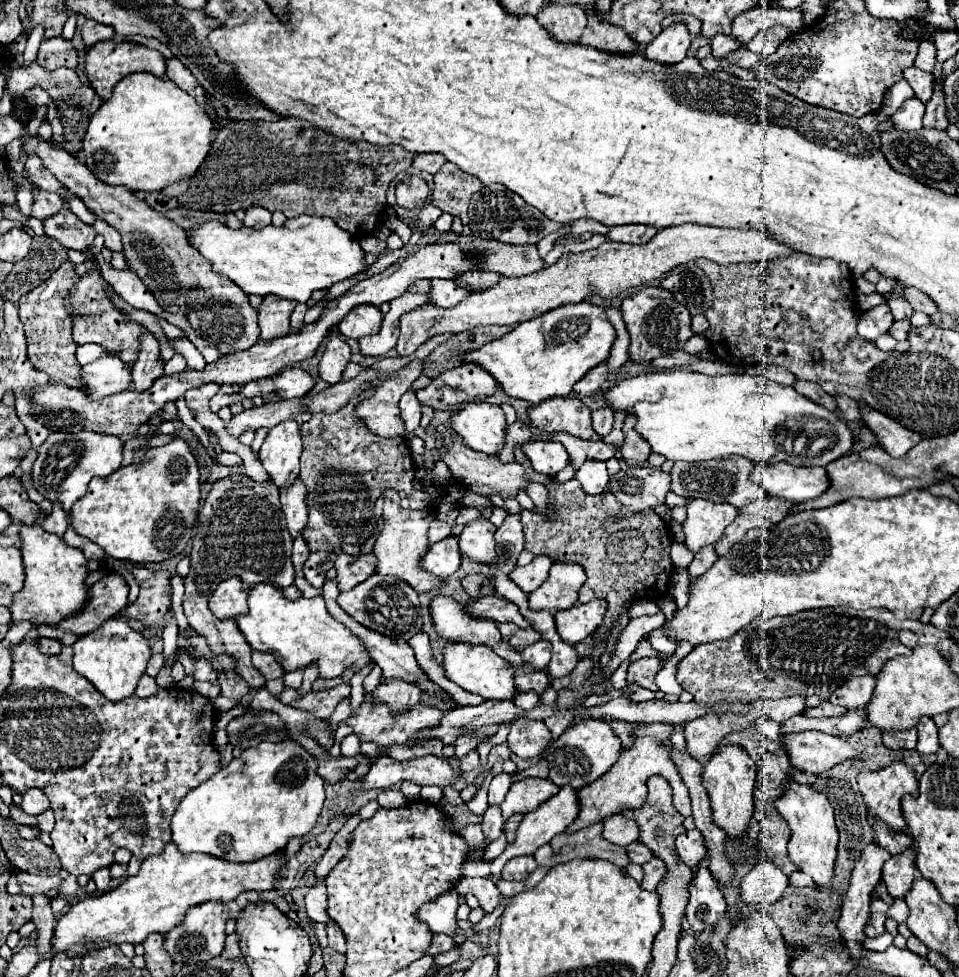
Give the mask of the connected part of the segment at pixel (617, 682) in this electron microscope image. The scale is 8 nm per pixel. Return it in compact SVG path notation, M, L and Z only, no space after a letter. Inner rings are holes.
M630 660L623 661L619 668L612 675L611 680L615 689L623 689L627 685L627 669Z

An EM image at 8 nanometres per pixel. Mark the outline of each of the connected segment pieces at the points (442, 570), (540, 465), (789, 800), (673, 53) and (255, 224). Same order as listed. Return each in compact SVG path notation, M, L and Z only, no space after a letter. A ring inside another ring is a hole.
M446 537L434 545L430 545L430 551L424 555L420 565L438 577L448 577L460 569L460 549L458 549L458 537Z
M530 439L528 443L524 443L522 451L530 459L536 473L544 473L544 475L552 477L554 473L562 471L568 465L568 453L566 453L564 445L560 445L556 441Z
M792 777L784 785L782 797L776 799L776 811L786 819L792 835L788 841L788 857L798 865L800 871L810 875L818 885L830 885L836 861L838 829L834 825L834 811L828 797L810 785L800 785Z
M676 23L664 29L644 51L648 61L656 61L660 65L680 63L690 47L690 33L684 23Z
M250 207L246 211L246 217L244 217L244 225L246 227L252 227L252 229L262 229L266 227L268 223L272 221L272 213L268 209L262 209L262 207Z

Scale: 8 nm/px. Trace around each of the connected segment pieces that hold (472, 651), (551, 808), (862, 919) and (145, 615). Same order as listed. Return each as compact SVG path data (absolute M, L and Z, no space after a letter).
M448 643L442 649L444 661L444 675L456 683L458 687L470 691L470 693L478 693L484 699L514 699L516 697L516 689L514 689L514 669L510 663L506 663L502 657L498 657L492 649L488 649L486 645L470 645L470 643Z
M566 785L566 787L562 787L548 803L544 803L544 805L540 805L538 809L534 809L534 811L530 811L530 813L524 815L522 823L520 823L518 829L516 829L516 839L514 839L512 843L508 843L506 849L504 849L504 853L492 861L492 865L490 865L491 874L496 875L496 878L501 880L502 867L506 865L506 861L510 861L510 859L514 859L514 857L520 857L520 855L534 855L538 847L542 847L544 843L548 843L554 835L562 833L562 831L576 819L576 815L578 815L576 789L572 789L572 787Z
M870 843L868 849L862 851L862 857L860 861L856 863L854 871L852 871L852 877L850 877L850 887L844 895L844 901L842 901L842 911L840 911L840 919L838 919L838 931L840 931L840 939L844 941L844 945L848 947L850 951L850 957L852 959L860 959L862 957L862 951L864 951L864 925L868 921L868 909L870 909L870 895L874 891L874 887L878 885L880 877L882 877L882 865L886 863L888 859L888 851L884 851L880 845L874 845Z
M124 563L128 571L136 577L140 585L138 601L126 607L126 617L136 619L144 625L158 623L162 625L166 621L166 615L170 613L170 581L166 571L152 571L146 567L138 567L132 563Z

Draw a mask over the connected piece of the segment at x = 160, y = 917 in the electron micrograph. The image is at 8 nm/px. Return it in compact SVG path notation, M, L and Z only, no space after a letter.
M168 843L160 855L142 861L140 871L128 877L116 889L74 903L54 929L50 955L66 953L68 957L84 957L90 949L104 949L120 943L142 943L150 933L166 935L172 931L190 907L206 901L234 901L244 891L268 891L276 881L278 869L284 865L282 853L274 853L254 863L228 863L204 853L184 855L174 843Z

